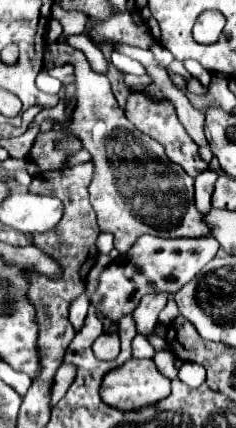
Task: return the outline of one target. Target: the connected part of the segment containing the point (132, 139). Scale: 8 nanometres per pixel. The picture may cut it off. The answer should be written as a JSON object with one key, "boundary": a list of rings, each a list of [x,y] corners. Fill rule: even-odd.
{"boundary":[[[65,42],[45,46],[47,70],[57,65],[53,60],[59,60],[59,64],[73,64],[77,78],[77,106],[73,112],[73,122],[67,128],[55,126],[53,130],[69,130],[77,134],[83,142],[83,148],[93,156],[95,174],[89,184],[91,206],[97,214],[101,232],[115,236],[115,248],[123,254],[143,234],[163,238],[209,236],[211,228],[207,228],[203,220],[205,214],[195,208],[193,178],[167,158],[165,148],[157,140],[149,138],[127,120],[111,92],[109,80],[95,74],[85,54]]]}

